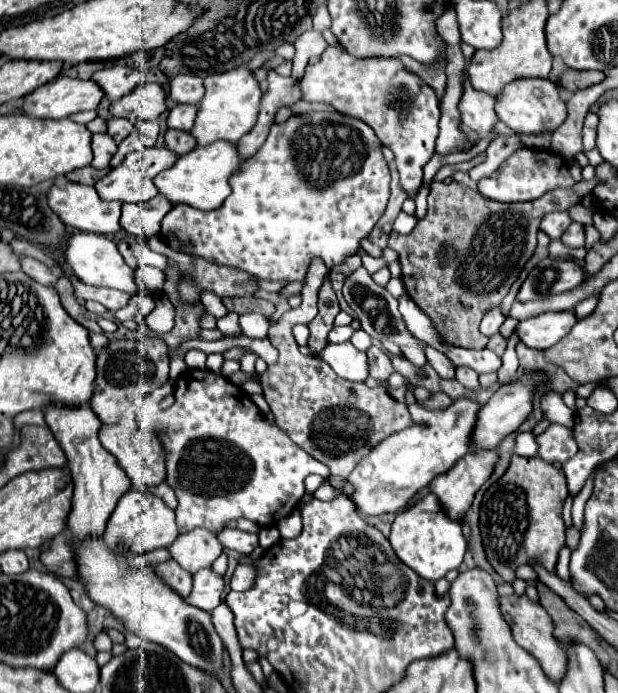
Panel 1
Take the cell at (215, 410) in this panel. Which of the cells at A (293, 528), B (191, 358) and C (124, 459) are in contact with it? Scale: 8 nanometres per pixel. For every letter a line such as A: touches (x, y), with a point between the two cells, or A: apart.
A: touches (287, 515)
B: touches (196, 368)
C: touches (164, 451)

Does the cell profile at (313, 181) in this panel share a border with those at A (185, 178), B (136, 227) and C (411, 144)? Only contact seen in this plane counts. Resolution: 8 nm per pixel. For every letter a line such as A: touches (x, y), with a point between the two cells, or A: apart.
A: touches (218, 206)
B: touches (163, 219)
C: touches (363, 122)

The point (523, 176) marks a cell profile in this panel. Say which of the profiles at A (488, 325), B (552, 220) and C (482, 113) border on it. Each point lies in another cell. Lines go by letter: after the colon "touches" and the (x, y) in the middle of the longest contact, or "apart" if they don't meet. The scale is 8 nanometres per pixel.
A: apart
B: apart
C: apart

